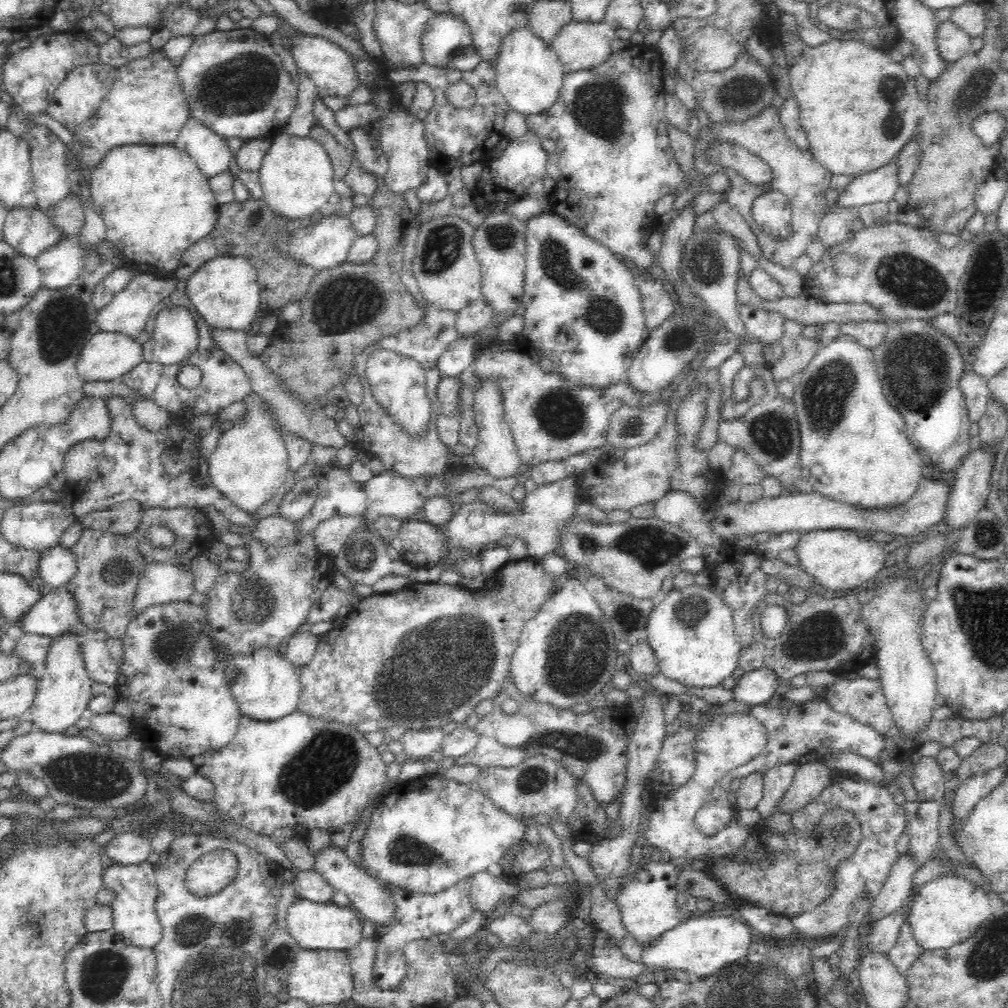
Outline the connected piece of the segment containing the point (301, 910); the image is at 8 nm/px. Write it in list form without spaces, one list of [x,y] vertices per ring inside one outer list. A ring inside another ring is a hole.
[[[296,898],[290,904],[286,915],[287,932],[301,948],[308,950],[334,949],[346,951],[356,946],[368,932],[363,930],[360,914],[352,906],[337,906],[332,901],[312,902],[306,898]]]

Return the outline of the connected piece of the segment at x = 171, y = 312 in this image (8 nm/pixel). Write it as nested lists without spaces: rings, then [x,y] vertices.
[[[168,305],[158,312],[150,338],[143,342],[143,360],[174,364],[188,359],[197,348],[196,321],[182,305]]]

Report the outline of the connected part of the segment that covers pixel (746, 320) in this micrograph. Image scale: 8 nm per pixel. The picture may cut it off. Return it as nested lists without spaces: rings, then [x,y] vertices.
[[[739,304],[738,312],[746,333],[760,337],[766,344],[779,342],[783,335],[783,316],[778,311]]]

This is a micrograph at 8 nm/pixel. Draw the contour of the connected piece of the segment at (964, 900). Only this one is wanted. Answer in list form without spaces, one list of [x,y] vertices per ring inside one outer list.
[[[940,875],[920,886],[917,892],[910,901],[906,922],[923,951],[950,949],[966,942],[992,914],[989,894],[964,877]]]

